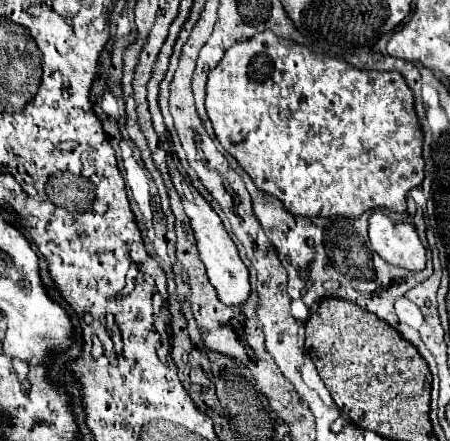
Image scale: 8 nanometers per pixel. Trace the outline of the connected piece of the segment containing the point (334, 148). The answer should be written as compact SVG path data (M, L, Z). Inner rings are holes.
M271 30L259 32L253 38L239 42L231 46L221 62L209 72L207 80L207 114L213 122L215 134L221 142L221 146L239 162L239 166L253 178L253 182L265 190L267 194L277 196L285 208L295 214L295 216L347 216L347 218L359 218L363 212L371 208L387 208L391 212L405 212L407 210L407 192L423 182L423 168L425 160L421 156L423 150L423 130L417 120L415 112L415 98L413 92L409 90L405 78L397 72L377 72L377 70L359 70L351 64L347 64L341 58L331 58L331 56L321 56L313 54L309 48L303 44L297 44L293 40L283 40L277 38Z

